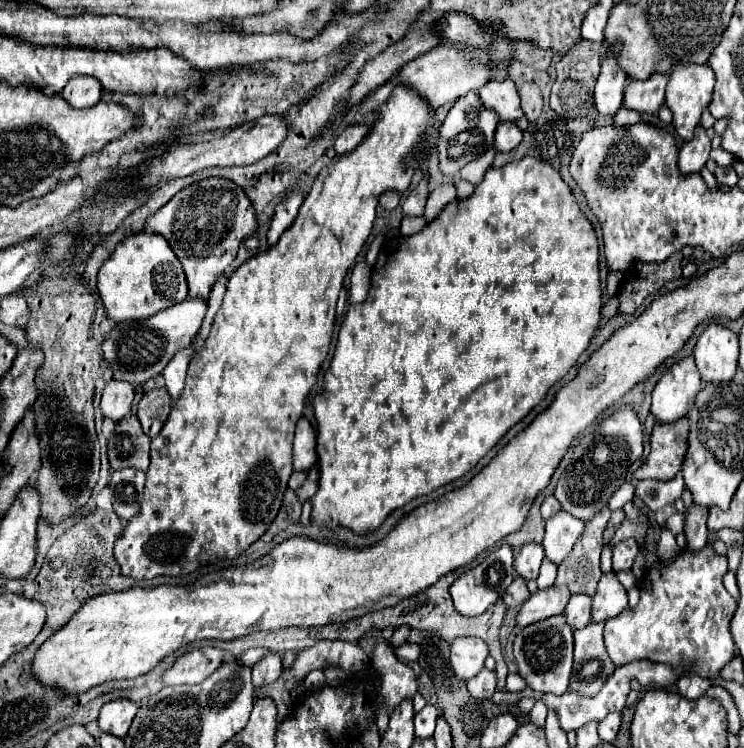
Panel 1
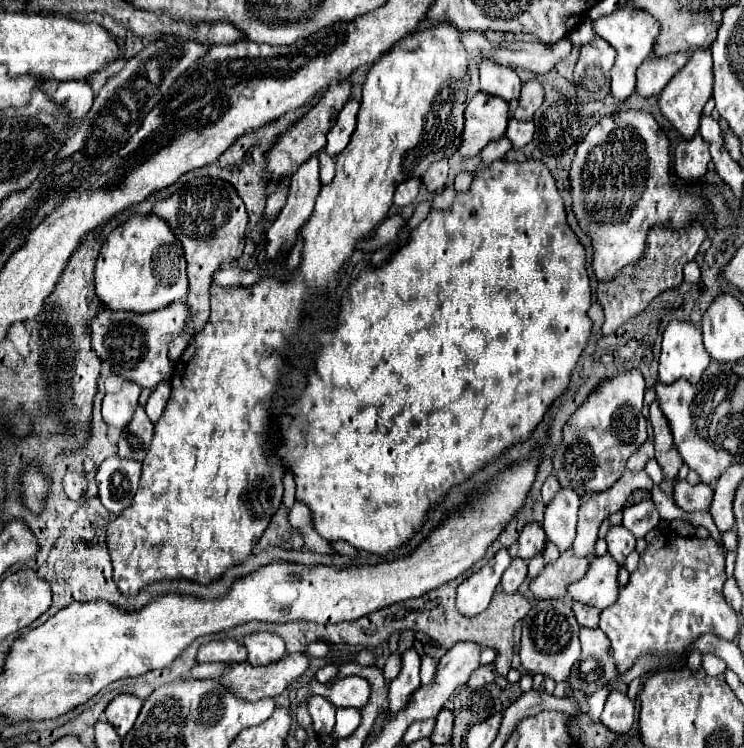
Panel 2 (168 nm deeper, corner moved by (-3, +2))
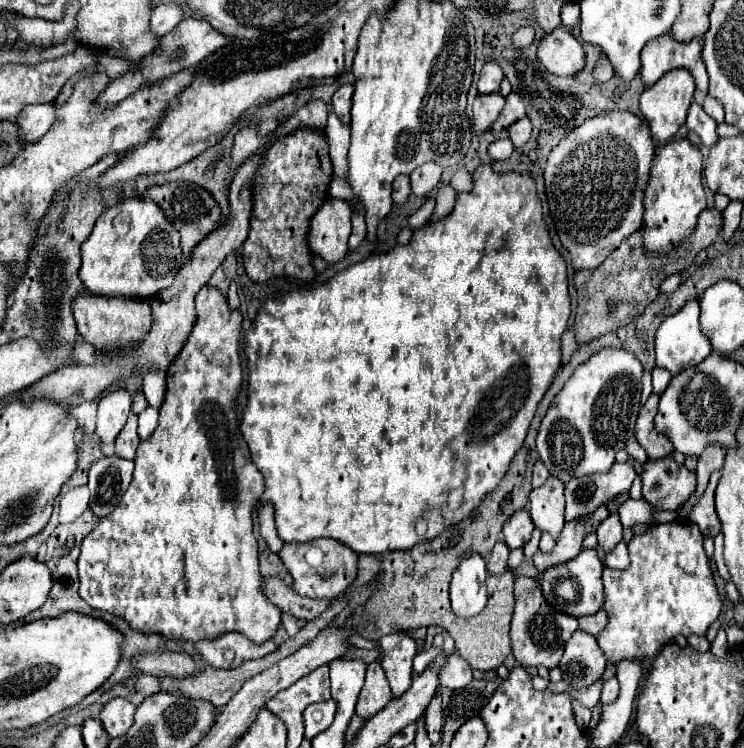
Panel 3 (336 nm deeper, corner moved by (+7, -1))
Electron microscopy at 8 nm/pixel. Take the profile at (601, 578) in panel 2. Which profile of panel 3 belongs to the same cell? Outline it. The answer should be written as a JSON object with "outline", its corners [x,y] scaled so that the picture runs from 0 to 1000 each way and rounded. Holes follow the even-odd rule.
{"outline":[[[784,734],[773,747],[733,763],[724,771],[724,782],[730,787],[730,798],[741,806],[741,811],[746,811],[754,820],[781,825],[781,822],[794,822],[794,820],[805,817],[810,809],[808,766],[810,766],[810,753],[802,745],[802,737],[800,734]]]}

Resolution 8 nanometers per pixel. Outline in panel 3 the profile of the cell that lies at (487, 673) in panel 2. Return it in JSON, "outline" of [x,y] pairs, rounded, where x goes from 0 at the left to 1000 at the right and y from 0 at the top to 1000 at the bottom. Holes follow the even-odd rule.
{"outline":[[[606,876],[603,886],[593,897],[593,918],[603,921],[620,921],[630,916],[636,908],[636,894],[620,876]]]}

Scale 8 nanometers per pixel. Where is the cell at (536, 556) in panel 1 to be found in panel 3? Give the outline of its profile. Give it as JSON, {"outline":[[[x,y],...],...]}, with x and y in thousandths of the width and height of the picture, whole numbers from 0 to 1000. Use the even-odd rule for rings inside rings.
{"outline":[[[706,680],[690,686],[687,694],[679,697],[676,715],[679,715],[679,726],[684,734],[703,731],[714,721],[714,713],[716,713],[716,699]]]}

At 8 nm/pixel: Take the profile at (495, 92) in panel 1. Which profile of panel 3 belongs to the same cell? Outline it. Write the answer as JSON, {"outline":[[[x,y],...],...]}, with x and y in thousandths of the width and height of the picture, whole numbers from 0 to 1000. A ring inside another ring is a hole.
{"outline":[[[655,84],[647,95],[647,103],[644,103],[644,111],[641,111],[641,119],[644,124],[663,124],[663,122],[671,122],[671,114],[673,108],[679,106],[673,90],[668,84]]]}

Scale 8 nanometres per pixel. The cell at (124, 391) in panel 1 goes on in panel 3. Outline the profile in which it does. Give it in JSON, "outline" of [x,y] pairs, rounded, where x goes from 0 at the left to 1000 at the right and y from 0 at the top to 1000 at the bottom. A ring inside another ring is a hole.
{"outline":[[[155,520],[133,533],[130,547],[130,584],[136,592],[152,592],[168,571],[171,555],[176,552],[176,525],[171,520]]]}

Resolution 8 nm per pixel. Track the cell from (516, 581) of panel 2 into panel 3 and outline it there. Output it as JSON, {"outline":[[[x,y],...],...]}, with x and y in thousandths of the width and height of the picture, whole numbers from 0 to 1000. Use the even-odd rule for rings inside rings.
{"outline":[[[671,723],[665,729],[665,734],[660,737],[660,745],[655,750],[655,763],[660,769],[676,769],[679,763],[684,763],[681,747],[684,747],[684,731],[676,723]]]}

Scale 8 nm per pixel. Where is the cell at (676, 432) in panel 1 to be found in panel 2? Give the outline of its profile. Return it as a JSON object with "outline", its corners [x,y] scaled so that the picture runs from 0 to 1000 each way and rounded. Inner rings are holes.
{"outline":[[[878,535],[875,540],[875,567],[878,567],[878,586],[880,586],[880,615],[886,618],[894,642],[907,642],[918,620],[918,612],[902,588],[902,572],[883,535]]]}

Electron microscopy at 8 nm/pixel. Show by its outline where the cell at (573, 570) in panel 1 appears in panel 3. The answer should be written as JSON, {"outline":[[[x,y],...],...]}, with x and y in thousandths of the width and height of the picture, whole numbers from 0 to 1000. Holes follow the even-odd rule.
{"outline":[[[827,619],[813,635],[789,635],[767,640],[759,648],[759,697],[794,689],[805,675],[816,675],[824,664],[848,654],[853,627],[843,619]]]}

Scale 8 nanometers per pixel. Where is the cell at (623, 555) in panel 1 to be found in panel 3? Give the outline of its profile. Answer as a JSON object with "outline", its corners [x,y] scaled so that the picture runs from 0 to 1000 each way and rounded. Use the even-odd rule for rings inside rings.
{"outline":[[[821,686],[819,694],[813,694],[805,705],[802,705],[802,718],[805,718],[805,731],[813,739],[821,739],[827,734],[827,729],[837,721],[837,705],[832,697],[829,686]]]}

